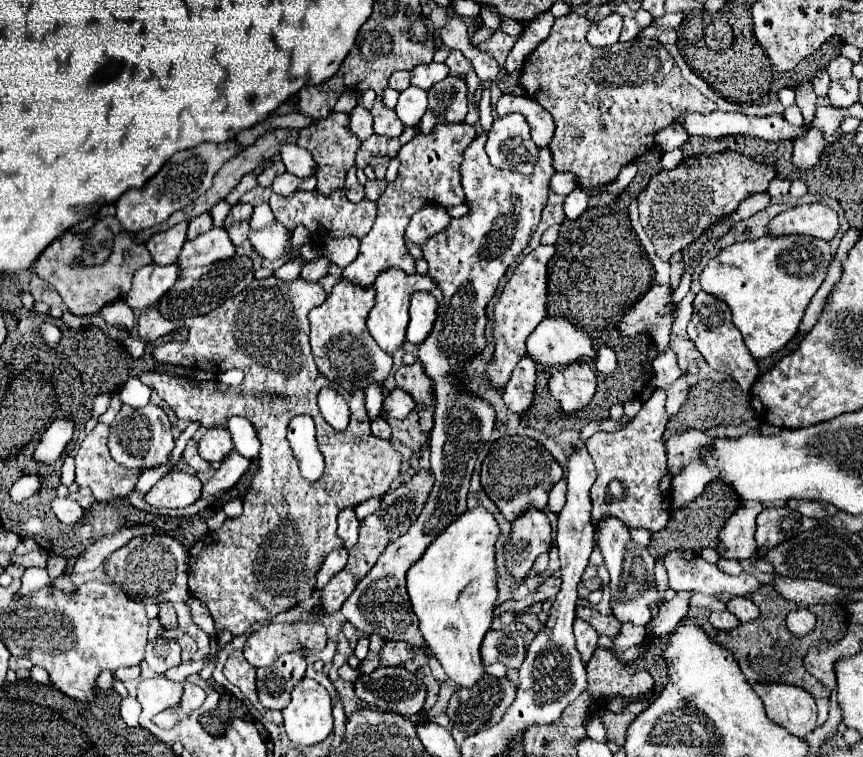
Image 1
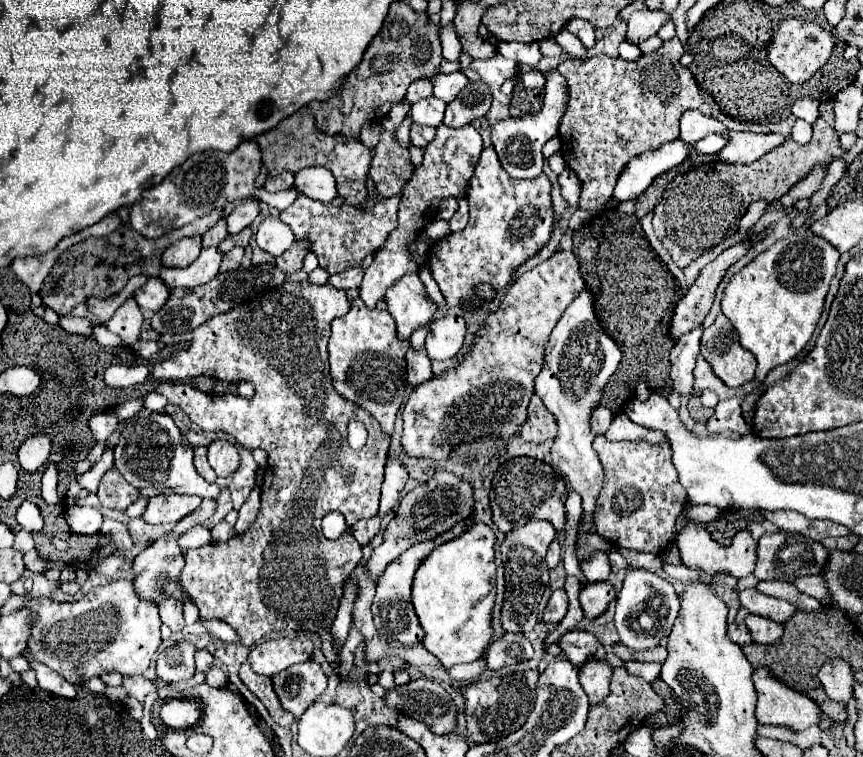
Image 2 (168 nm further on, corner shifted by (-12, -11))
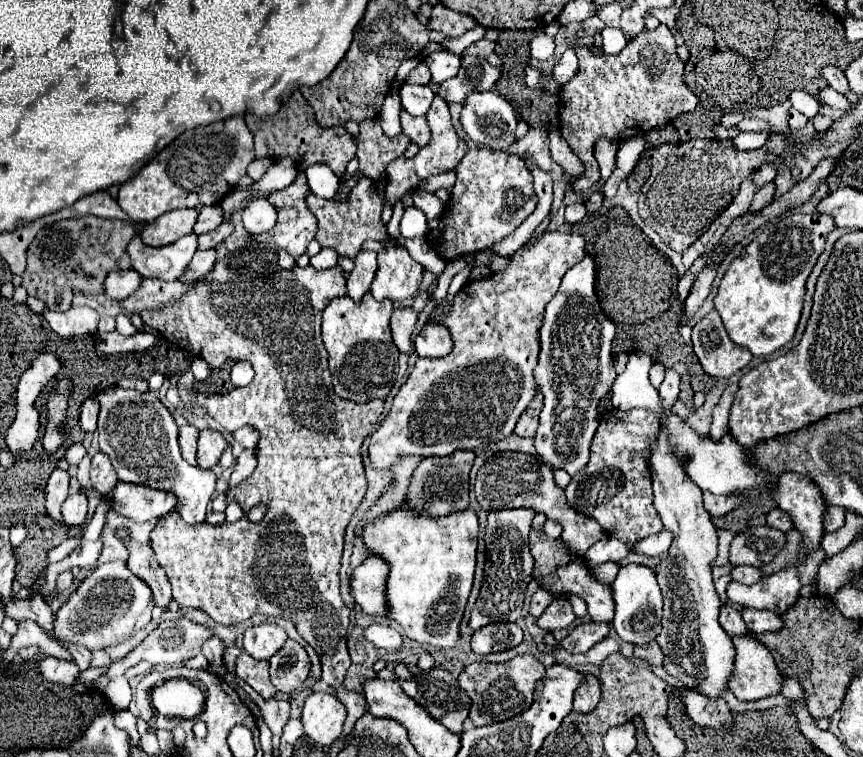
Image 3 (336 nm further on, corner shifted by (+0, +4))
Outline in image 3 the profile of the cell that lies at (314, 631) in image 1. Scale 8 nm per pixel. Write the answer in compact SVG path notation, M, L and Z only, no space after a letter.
M276 623L254 625L244 633L244 649L254 659L270 659L284 643L288 635Z

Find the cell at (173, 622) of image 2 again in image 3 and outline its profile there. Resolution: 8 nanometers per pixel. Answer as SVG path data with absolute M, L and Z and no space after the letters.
M118 529L116 537L126 543L126 549L130 553L130 557L128 557L130 571L136 573L142 581L146 581L150 585L156 605L166 611L168 603L172 600L170 581L168 581L164 569L158 565L154 553L152 553L152 547L150 545L136 545L134 541L130 541L128 529Z

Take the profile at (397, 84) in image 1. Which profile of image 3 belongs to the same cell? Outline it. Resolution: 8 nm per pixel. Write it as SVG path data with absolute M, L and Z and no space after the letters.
M420 61L412 71L410 71L410 75L406 77L406 81L408 83L430 83L430 69L426 67L426 63L424 61Z

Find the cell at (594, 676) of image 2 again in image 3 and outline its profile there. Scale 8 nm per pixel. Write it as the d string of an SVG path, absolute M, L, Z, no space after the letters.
M586 675L588 681L574 693L574 711L590 713L600 703L600 681L594 675Z

